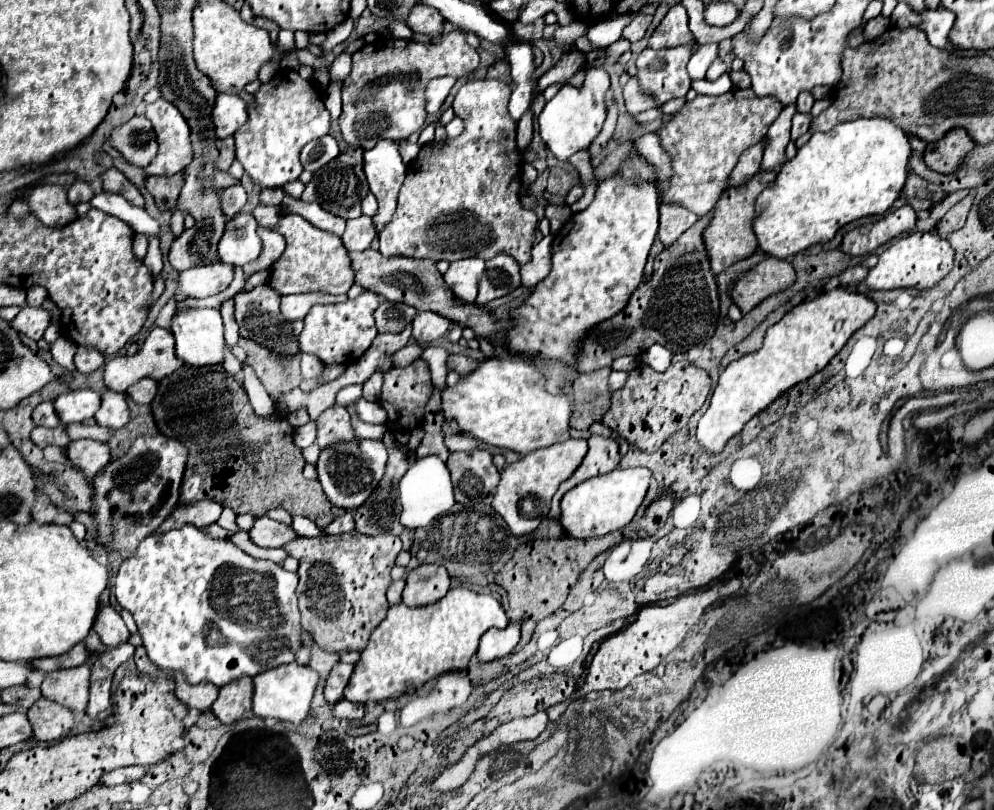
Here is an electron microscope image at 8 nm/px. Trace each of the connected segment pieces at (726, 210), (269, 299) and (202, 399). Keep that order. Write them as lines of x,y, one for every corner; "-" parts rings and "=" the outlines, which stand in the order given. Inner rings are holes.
760,170
756,176
752,176
744,184
728,186
722,192
720,200
716,202
716,206
712,210
712,220
704,228
704,246
706,246
708,260
710,260
710,266
712,266
714,274
720,274
728,266
732,266
738,260
744,260
744,258
748,258
748,256
752,256
756,252
756,236
754,236
754,230
752,230
754,200
774,180
776,180
774,170
=
268,284
254,288
254,304
236,304
236,322
240,326
240,336
254,340
256,344
272,350
278,356
294,356
298,352
298,338
292,332
292,322
284,320
280,312
282,294
272,290
=
182,366
180,370
176,370
176,374
158,382
158,392
152,402
152,414
158,430
164,436
180,440
190,450
184,480
190,480
192,476
202,478
200,490
180,490
180,504
192,504
208,498
232,508
236,514
252,514
256,518
264,516
272,508
284,508
292,516
298,514
314,520
318,528
326,528
328,522
342,516
346,510
336,508
326,498
320,482
306,480
302,476
302,468
306,462
302,458
302,450
292,442
294,428
290,426
290,422
284,416
274,416
272,420
256,416
240,382
236,378
208,378
214,372
224,372
224,366

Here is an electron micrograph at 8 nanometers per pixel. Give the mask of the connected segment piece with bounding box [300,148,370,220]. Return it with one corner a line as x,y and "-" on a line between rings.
352,148
348,152
342,152
336,160
332,160
330,164
326,164
318,172
314,172
314,180
310,184
306,184
306,190
302,192
300,198
304,202
318,202
320,206
324,206
324,210
328,210
340,218
346,218
346,220
362,216
362,200
370,192
366,176
364,176
362,154
364,154
362,148

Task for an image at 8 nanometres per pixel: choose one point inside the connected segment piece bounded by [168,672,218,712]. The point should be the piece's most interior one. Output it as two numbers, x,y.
201,696

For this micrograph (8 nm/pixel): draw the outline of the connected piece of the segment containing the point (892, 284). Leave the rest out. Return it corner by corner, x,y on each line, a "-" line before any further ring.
912,232
898,238
888,250
880,254
878,264
868,272
866,284
874,290
894,290
894,288
932,288
936,286
950,270
954,262
954,248
946,238
940,238
936,232

